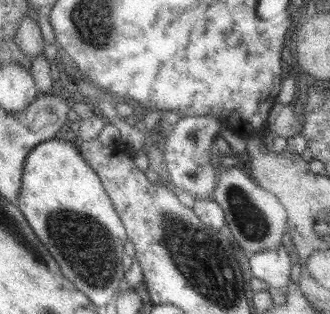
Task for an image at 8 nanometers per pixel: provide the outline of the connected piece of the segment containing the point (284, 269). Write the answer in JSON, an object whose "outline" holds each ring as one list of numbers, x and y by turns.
{"outline":[[282,245,273,251,262,251,249,255,253,277,263,280,270,287,283,290,288,295,288,286,292,284,292,257,288,249]]}

